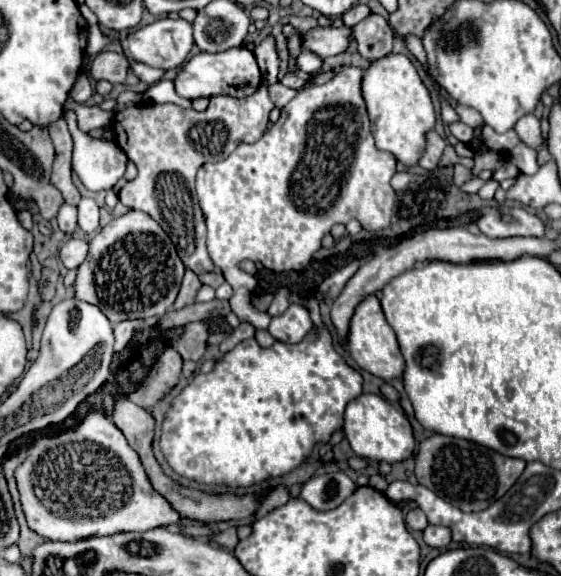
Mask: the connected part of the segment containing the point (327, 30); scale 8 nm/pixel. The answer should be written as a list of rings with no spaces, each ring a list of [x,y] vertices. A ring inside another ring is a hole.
[[[314,27],[308,33],[304,33],[304,47],[318,53],[320,57],[340,55],[348,49],[352,43],[352,29],[348,27]]]

